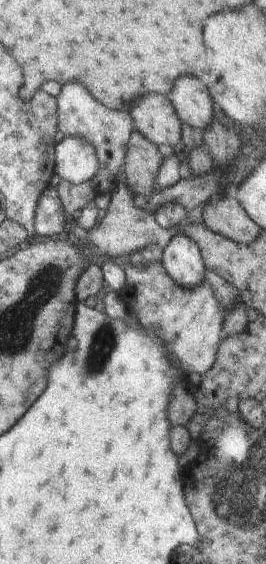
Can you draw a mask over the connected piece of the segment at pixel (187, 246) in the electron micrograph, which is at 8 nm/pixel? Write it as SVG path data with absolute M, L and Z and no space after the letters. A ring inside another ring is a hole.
M176 236L163 249L165 272L178 287L192 291L205 282L203 257L198 246L186 236Z

